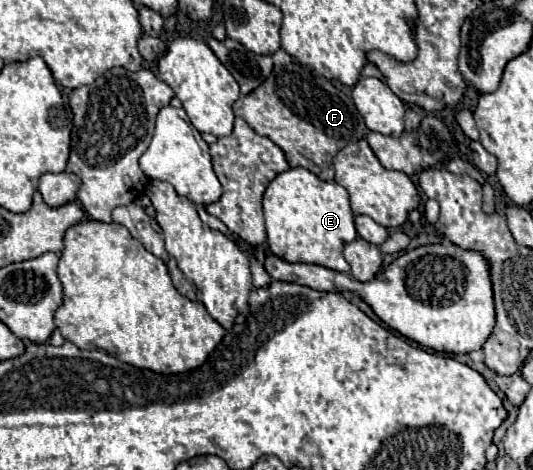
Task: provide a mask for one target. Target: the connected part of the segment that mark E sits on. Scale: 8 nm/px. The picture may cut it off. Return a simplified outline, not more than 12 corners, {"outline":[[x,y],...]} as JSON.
{"outline":[[308,169],[264,191],[268,251],[348,273],[348,191]]}

